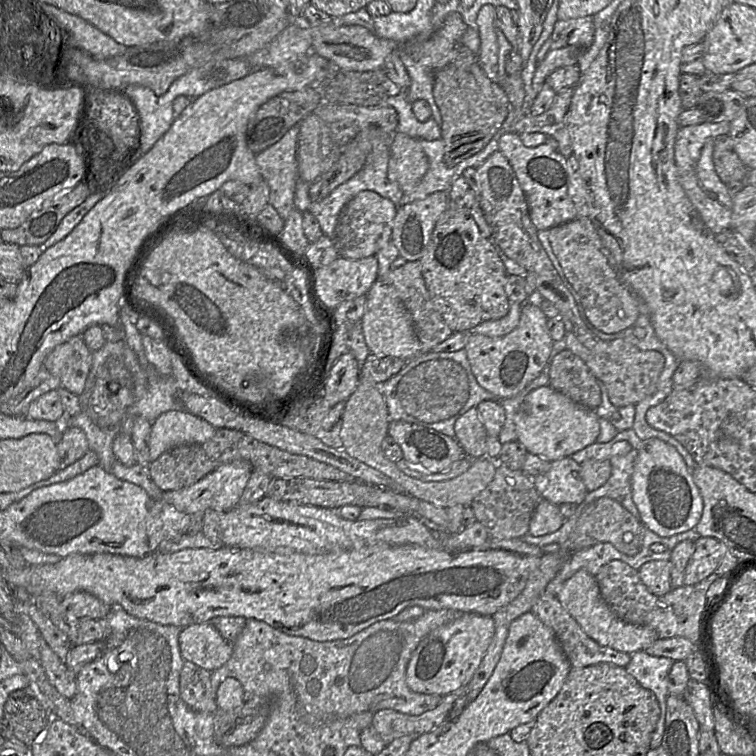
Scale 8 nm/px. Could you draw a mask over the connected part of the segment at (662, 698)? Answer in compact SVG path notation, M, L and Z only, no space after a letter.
M645 651L630 654L630 661L625 670L645 689L652 691L660 706L659 721L653 734L653 754L663 754L663 731L667 714L666 700L670 695L668 674L674 660L652 656Z

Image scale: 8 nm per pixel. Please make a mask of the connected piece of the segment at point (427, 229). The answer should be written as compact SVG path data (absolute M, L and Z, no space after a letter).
M438 191L423 200L398 206L391 242L407 262L419 261L427 248L437 220L448 207L448 194Z

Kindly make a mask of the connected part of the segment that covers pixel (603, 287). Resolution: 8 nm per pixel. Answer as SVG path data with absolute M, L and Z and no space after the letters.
M579 219L550 228L548 239L568 283L578 294L590 323L606 334L621 332L639 316L639 299L618 277L608 258L599 250Z

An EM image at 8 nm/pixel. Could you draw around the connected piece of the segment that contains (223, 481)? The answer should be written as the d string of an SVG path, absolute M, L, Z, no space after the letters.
M244 460L224 464L188 487L163 491L162 500L179 512L189 515L189 533L196 533L203 527L203 517L207 510L224 512L238 505L252 472L252 465Z

